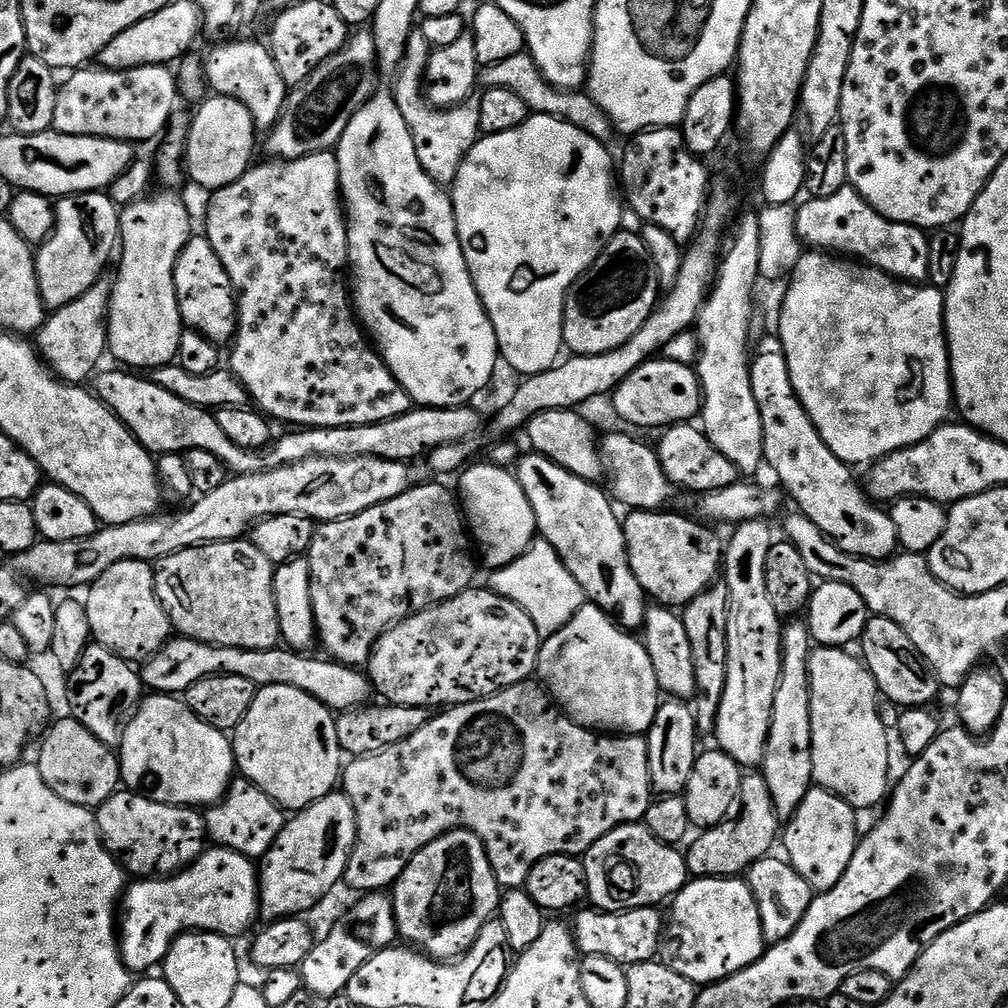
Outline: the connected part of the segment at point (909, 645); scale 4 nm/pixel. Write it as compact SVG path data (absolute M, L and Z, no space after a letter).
M869 615L864 633L860 635L858 648L864 651L863 662L868 667L868 673L874 678L879 695L887 703L895 704L901 710L928 708L931 700L942 692L940 681L918 654L914 642L906 638L906 630L902 630L898 622L890 622L890 618L885 616Z

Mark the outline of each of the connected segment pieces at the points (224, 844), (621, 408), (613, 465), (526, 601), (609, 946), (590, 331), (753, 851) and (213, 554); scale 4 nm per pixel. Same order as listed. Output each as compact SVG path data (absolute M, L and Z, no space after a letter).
M243 778L233 779L228 792L206 812L206 832L221 848L229 848L249 858L263 858L286 823L285 809Z
M663 358L646 361L634 374L630 374L611 393L610 401L616 412L628 424L636 428L667 429L674 424L687 424L695 421L702 412L700 377L691 364L674 362Z
M612 432L602 440L602 455L607 475L612 476L610 496L617 505L625 504L625 509L641 512L654 512L669 507L674 493L674 485L666 478L662 470L659 451L636 436L627 436L624 432Z
M542 538L533 540L517 560L510 566L495 569L491 576L491 591L520 607L544 638L562 630L562 626L566 626L566 622L570 622L570 618L574 618L574 614L578 614L580 607L586 603L584 590L575 580L574 574L566 570L554 546Z
M659 907L635 908L625 912L587 911L577 911L576 921L570 924L576 948L581 954L610 958L615 964L625 966L657 959L666 932L666 920Z
M621 230L617 232L616 235L609 240L608 245L600 251L599 258L573 282L572 289L568 292L568 297L564 303L564 343L567 351L578 356L593 356L594 354L606 354L610 350L618 350L626 342L630 342L630 338L634 338L634 334L638 334L638 330L642 330L642 326L652 317L653 312L656 311L661 296L662 289L660 287L660 279L656 273L654 262L648 253L648 247L646 246L643 235L641 235L639 231L627 232L627 230Z
M752 770L742 778L742 786L738 790L738 798L736 799L736 807L734 814L728 819L723 820L718 826L713 828L705 828L699 833L700 836L696 841L693 839L686 848L686 859L688 861L689 877L705 880L706 878L718 878L726 880L729 878L740 878L747 873L750 866L754 866L754 862L758 862L762 857L769 855L773 851L772 848L777 847L778 837L782 832L782 822L776 816L774 810L774 798L770 798L770 786L766 786L766 778L763 771Z
M241 538L239 540L227 540L217 544L200 544L197 548L187 548L178 554L168 556L159 561L156 573L156 593L166 610L172 627L179 635L188 636L192 640L201 640L207 644L217 644L218 646L234 646L235 648L245 648L246 650L270 650L281 643L280 639L280 619L276 609L276 599L274 598L274 566L258 546L252 544L251 539Z

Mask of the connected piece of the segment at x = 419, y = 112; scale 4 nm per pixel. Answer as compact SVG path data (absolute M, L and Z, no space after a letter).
M413 30L408 35L403 49L404 63L395 77L397 80L396 88L394 87L398 110L402 110L406 126L410 126L410 134L414 138L414 150L418 150L418 162L422 170L426 170L426 174L430 174L430 178L436 184L451 186L456 183L456 175L466 154L482 135L479 103L465 102L457 104L455 108L433 108L424 94L424 71L434 49L428 45L419 30Z

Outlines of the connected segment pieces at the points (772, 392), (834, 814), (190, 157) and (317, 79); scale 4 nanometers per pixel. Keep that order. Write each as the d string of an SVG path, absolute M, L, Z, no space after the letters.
M779 335L764 336L755 341L754 355L750 360L752 373L750 386L754 390L754 402L758 402L758 410L762 414L762 434L764 435L764 458L767 467L776 471L779 487L797 504L799 511L832 543L851 556L861 556L863 560L887 560L898 552L898 534L894 530L894 522L887 511L884 512L879 503L873 502L867 491L852 477L853 469L842 463L826 446L826 442L818 434L810 414L796 397L796 391L790 378L790 366L786 362L786 350L782 346Z
M813 786L806 798L802 798L802 806L798 806L796 815L787 821L782 832L782 848L784 844L788 851L786 859L817 893L829 892L838 886L842 874L846 874L846 866L850 866L858 843L856 816L857 809L842 798L825 788Z
M212 94L197 108L200 109L195 109L192 124L188 128L188 142L184 149L187 179L193 180L200 188L208 188L207 190L230 186L230 182L238 182L238 178L242 178L242 174L246 174L248 169L253 167L252 155L256 152L256 135L258 135L256 122L247 106L233 96Z
M356 30L348 37L348 41L322 66L310 73L302 83L295 85L288 93L288 101L284 104L284 113L280 120L267 133L268 136L268 156L278 160L297 160L310 154L319 152L331 152L339 144L346 126L350 126L350 118L366 106L366 102L372 99L375 92L378 91L376 84L382 79L380 70L380 59L376 53L376 37L368 30Z

